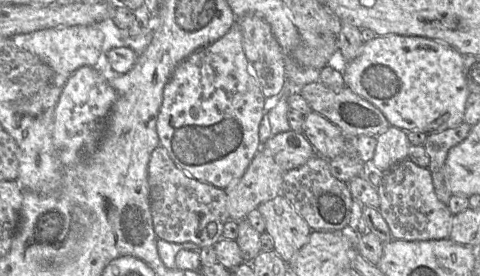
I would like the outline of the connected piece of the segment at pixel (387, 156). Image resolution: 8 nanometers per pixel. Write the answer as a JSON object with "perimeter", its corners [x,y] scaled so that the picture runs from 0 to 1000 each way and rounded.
{"perimeter":[[[813,457],[804,478],[788,489],[783,500],[785,525],[779,565],[773,583],[760,587],[763,609],[781,605],[790,620],[802,627],[827,591],[850,576],[850,540],[856,518],[842,471]]]}

